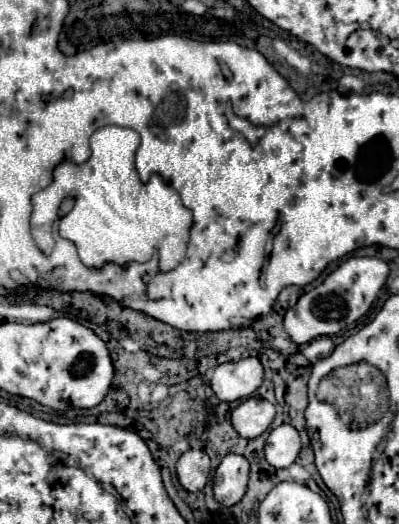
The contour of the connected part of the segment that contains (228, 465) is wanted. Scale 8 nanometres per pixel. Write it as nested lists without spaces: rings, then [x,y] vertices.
[[[226,455],[216,469],[214,475],[214,497],[220,505],[232,507],[236,505],[244,493],[248,483],[248,461],[242,455]]]

